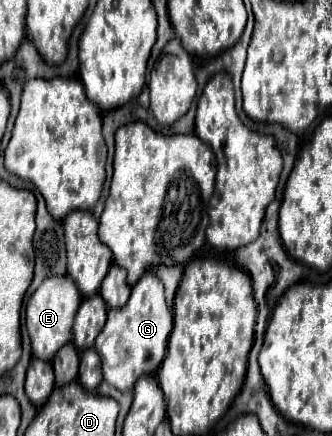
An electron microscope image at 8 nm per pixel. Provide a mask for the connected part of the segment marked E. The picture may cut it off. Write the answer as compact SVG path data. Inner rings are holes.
M47 277L41 283L41 287L31 295L31 299L27 301L25 323L27 323L29 337L31 337L33 355L37 359L51 361L57 355L57 351L71 341L73 319L75 319L81 299L83 297L81 297L79 289L75 287L75 283L71 283L69 277Z

